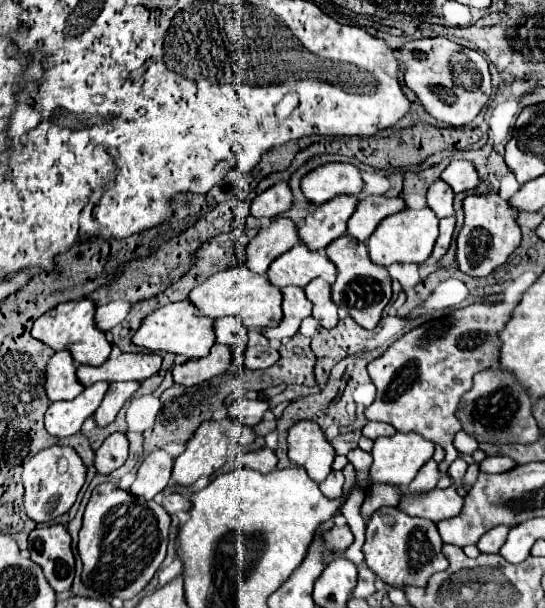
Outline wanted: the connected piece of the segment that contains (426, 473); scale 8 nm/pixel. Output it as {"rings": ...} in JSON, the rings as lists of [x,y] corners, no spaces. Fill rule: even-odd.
{"rings":[[[430,459],[416,475],[416,479],[408,485],[408,491],[410,493],[424,493],[424,491],[430,491],[436,487],[440,479],[440,471],[438,471],[438,463],[434,459]]]}

